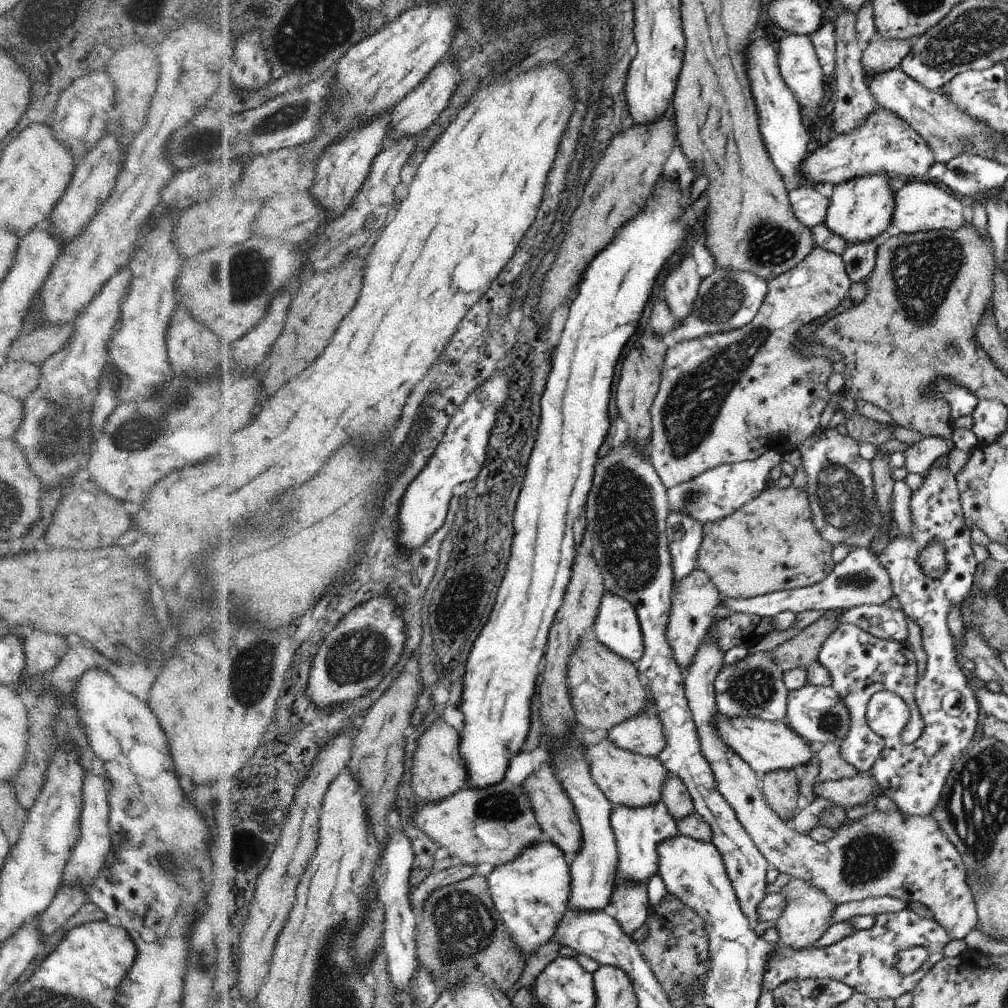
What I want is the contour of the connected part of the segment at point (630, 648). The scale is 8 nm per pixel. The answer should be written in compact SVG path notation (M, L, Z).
M603 593L592 635L608 650L623 655L632 663L643 656L643 629L638 612L632 603L618 594Z

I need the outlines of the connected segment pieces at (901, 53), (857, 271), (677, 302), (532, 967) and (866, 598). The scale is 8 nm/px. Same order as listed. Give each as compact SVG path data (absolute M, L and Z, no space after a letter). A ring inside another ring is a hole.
M908 38L886 40L872 39L861 56L863 72L866 76L876 76L888 70L898 68L902 60L912 50L912 41Z
M894 224L888 225L887 232L880 234L870 242L862 242L859 245L849 244L841 254L846 263L847 273L851 277L851 282L862 282L867 280L875 267L875 260L878 248L884 244L892 235L899 233Z
M692 254L668 274L664 282L664 300L670 312L676 316L677 322L686 320L695 308L696 297L699 296L699 286L703 279L696 271L696 261Z
M553 940L546 942L546 944L542 944L542 946L540 946L532 956L530 956L530 958L526 959L522 976L513 988L506 990L506 996L512 1000L520 988L532 987L540 972L542 972L548 964L558 957L560 947L560 944Z
M858 546L851 549L840 563L835 564L835 569L822 582L807 586L803 589L776 591L750 598L724 597L721 601L731 613L742 613L772 618L784 611L804 612L806 610L842 610L858 605L884 605L891 601L895 591L888 574L887 567L872 551Z

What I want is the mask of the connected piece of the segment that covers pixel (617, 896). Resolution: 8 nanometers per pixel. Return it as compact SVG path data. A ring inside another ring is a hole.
M615 882L607 911L620 923L628 938L632 938L632 934L646 924L649 910L648 890L644 882Z

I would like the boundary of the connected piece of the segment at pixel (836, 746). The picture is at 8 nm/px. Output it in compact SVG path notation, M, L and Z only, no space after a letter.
M844 738L815 749L816 758L818 758L818 764L820 764L819 774L816 778L818 782L852 778L852 776L856 776L856 772L859 772L852 764L848 764L842 758L842 754L840 754L842 742L844 742Z

